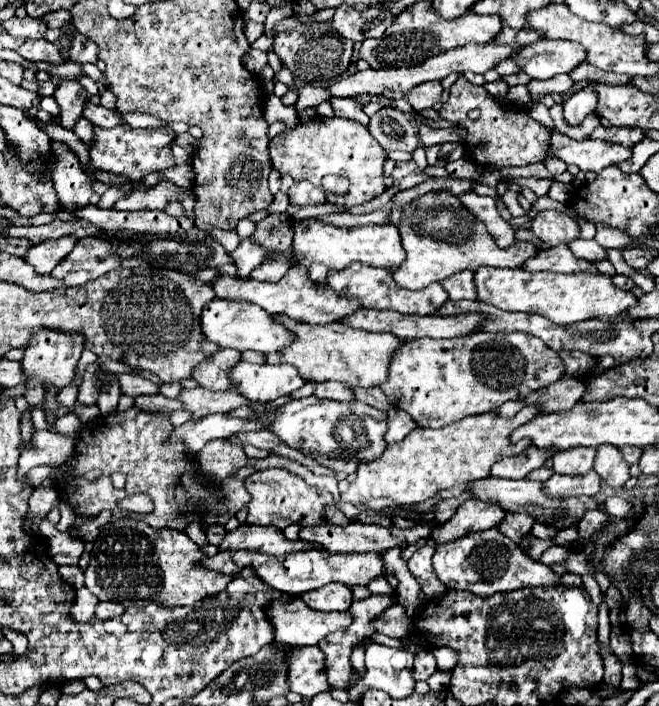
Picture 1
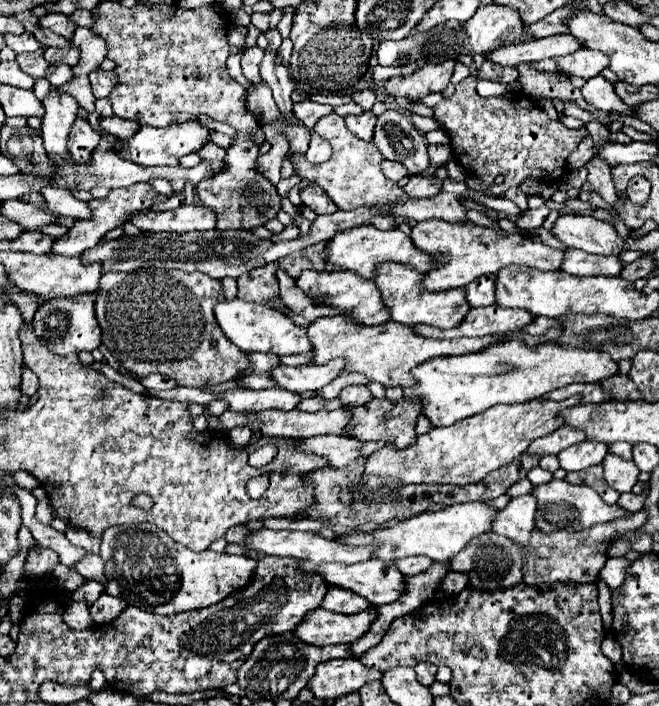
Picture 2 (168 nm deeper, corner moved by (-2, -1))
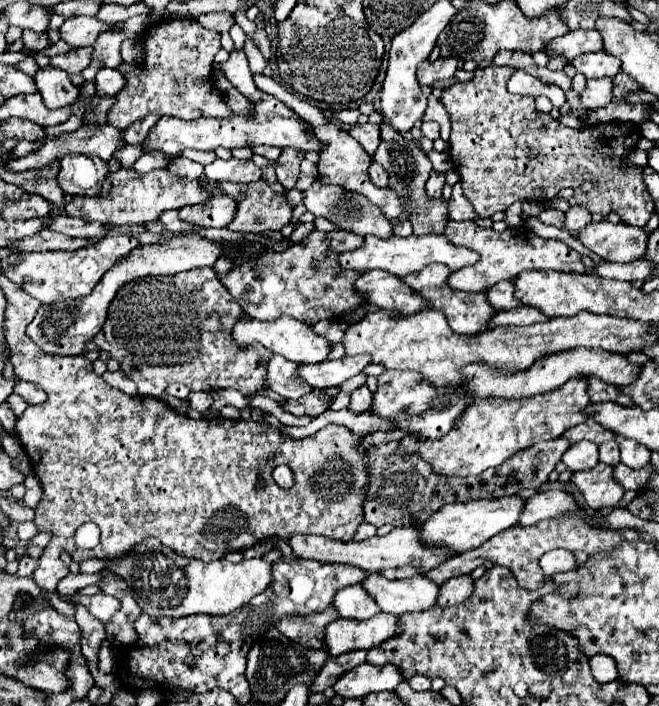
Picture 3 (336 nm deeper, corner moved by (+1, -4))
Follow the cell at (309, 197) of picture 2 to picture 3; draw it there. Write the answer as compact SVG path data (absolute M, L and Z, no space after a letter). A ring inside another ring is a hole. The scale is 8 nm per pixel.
M314 181L312 187L308 191L304 191L304 205L314 217L324 217L324 219L332 221L338 229L346 229L352 233L366 231L366 235L374 235L380 239L388 239L392 235L392 223L384 217L384 213L376 205L372 205L364 195L352 193L344 187L324 185L320 181Z

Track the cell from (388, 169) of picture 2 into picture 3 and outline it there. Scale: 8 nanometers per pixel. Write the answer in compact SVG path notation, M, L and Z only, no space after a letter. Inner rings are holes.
M372 161L372 165L368 167L368 175L370 175L370 179L376 187L386 187L388 185L388 173L376 161Z

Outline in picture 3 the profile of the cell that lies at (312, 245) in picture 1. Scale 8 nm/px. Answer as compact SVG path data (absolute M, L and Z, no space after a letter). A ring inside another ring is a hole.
M392 235L390 239L376 239L376 237L366 237L366 245L356 249L356 251L346 251L344 255L340 255L340 265L344 269L354 269L354 271L370 271L370 269L382 269L382 271L390 271L398 277L410 275L414 271L424 269L430 263L444 263L448 265L452 271L468 267L472 263L476 263L480 259L480 255L476 251L452 245L444 235L426 235L426 237L398 237Z

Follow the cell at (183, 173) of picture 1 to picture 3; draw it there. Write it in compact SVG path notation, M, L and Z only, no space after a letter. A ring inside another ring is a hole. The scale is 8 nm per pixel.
M216 159L214 163L204 167L204 173L210 181L258 181L260 169L252 161L240 161L240 159Z

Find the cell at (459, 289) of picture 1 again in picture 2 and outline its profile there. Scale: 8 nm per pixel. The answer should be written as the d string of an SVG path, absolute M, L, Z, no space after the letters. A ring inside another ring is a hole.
M481 276L465 286L465 300L471 308L491 306L495 300L495 276Z

